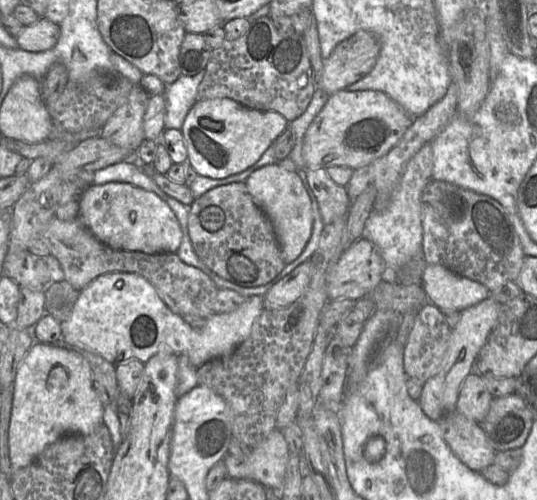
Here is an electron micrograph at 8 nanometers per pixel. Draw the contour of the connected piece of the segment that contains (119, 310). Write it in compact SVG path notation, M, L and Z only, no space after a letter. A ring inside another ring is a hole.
M109 272L102 274L91 281L86 287L79 291L78 298L73 306L72 312L69 318L61 323L61 341L65 346L68 346L77 351L87 350L98 354L114 366L124 363L129 360L137 359L145 364L152 356L158 352L171 352L177 356L186 355L189 362L196 368L203 365L208 360L225 357L230 355L242 342L244 342L251 334L253 323L260 316L264 310L264 303L262 296L251 296L246 298L246 300L235 310L227 313L214 313L206 319L205 326L200 330L193 329L181 316L173 313L169 307L164 303L164 301L159 296L155 287L147 281L144 277L128 272Z

